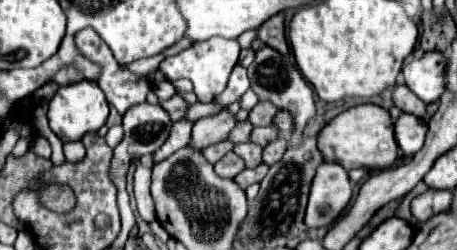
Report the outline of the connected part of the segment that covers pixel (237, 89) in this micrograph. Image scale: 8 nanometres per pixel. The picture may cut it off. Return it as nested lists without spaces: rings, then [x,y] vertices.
[[[236,64],[234,66],[234,72],[230,74],[230,80],[226,84],[226,90],[222,94],[218,94],[212,102],[220,104],[220,106],[228,106],[234,100],[238,100],[248,88],[250,88],[250,80],[246,76],[246,68],[242,68],[240,64]]]

